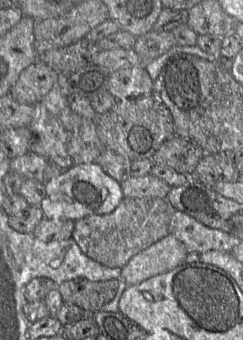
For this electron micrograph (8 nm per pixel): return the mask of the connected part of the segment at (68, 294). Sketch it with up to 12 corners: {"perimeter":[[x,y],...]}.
{"perimeter":[[119,280],[57,285],[64,303],[88,314],[115,297]]}

